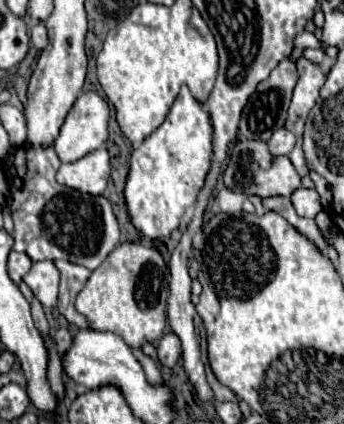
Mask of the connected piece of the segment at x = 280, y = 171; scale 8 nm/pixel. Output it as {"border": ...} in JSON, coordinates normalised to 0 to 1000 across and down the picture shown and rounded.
{"border":[[[701,330],[701,335],[683,340],[683,349],[672,354],[666,387],[660,387],[654,406],[648,406],[648,425],[654,425],[654,439],[666,448],[677,448],[677,453],[747,458],[759,467],[776,467],[776,462],[846,462],[875,434],[875,420],[858,406],[858,396],[846,392],[840,373],[834,368],[794,373],[776,358],[770,335],[753,335],[753,330]]]}

